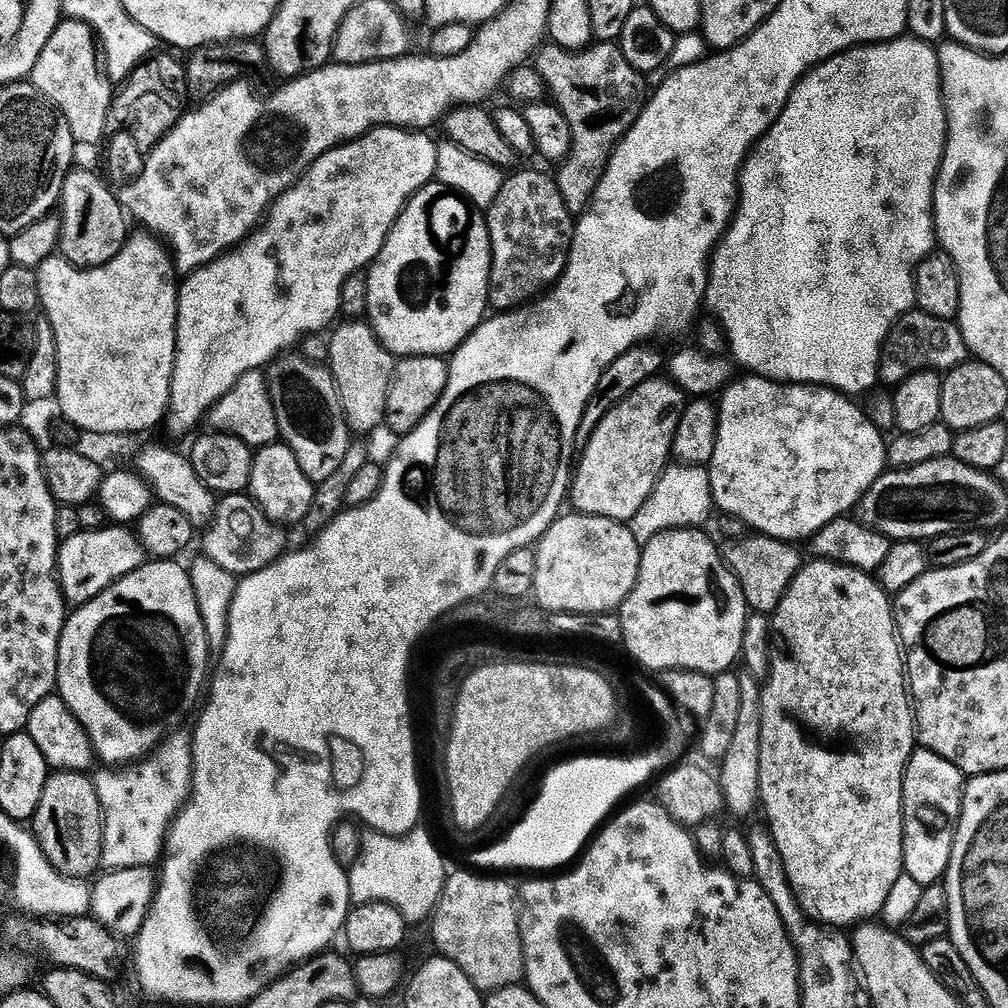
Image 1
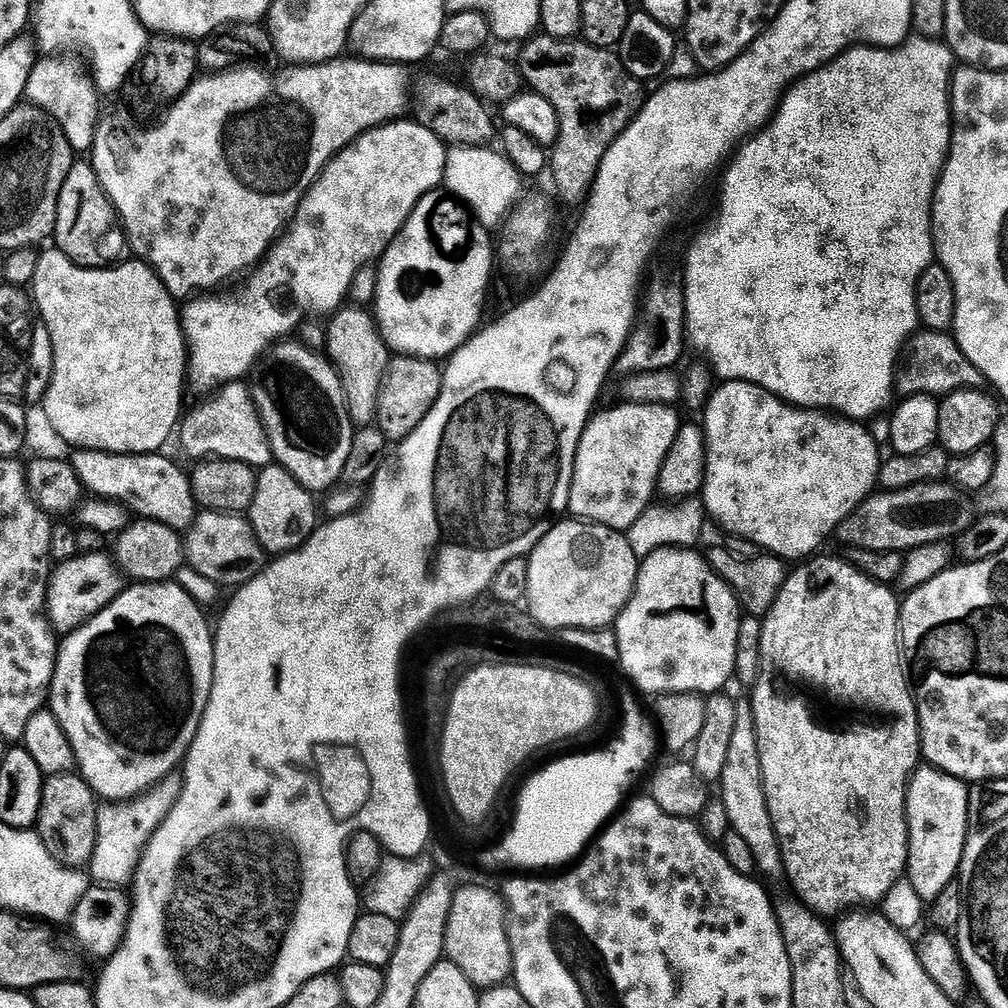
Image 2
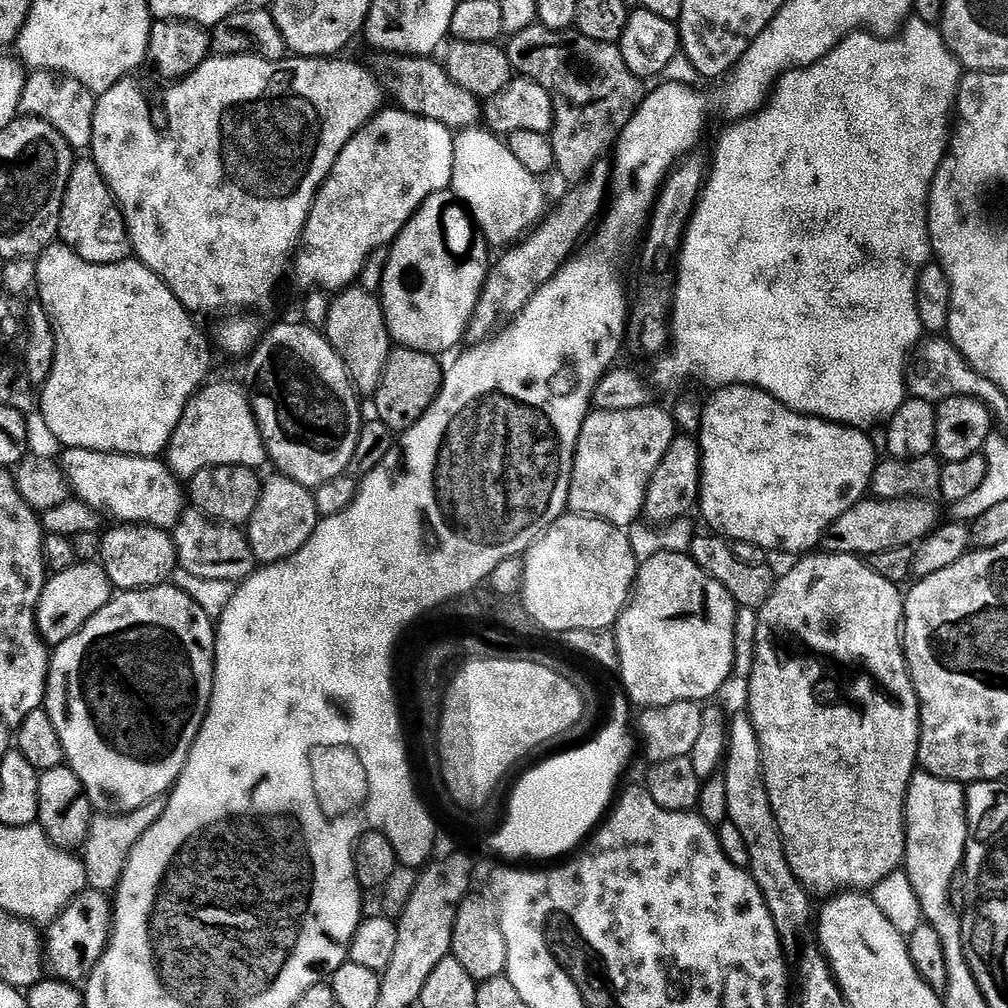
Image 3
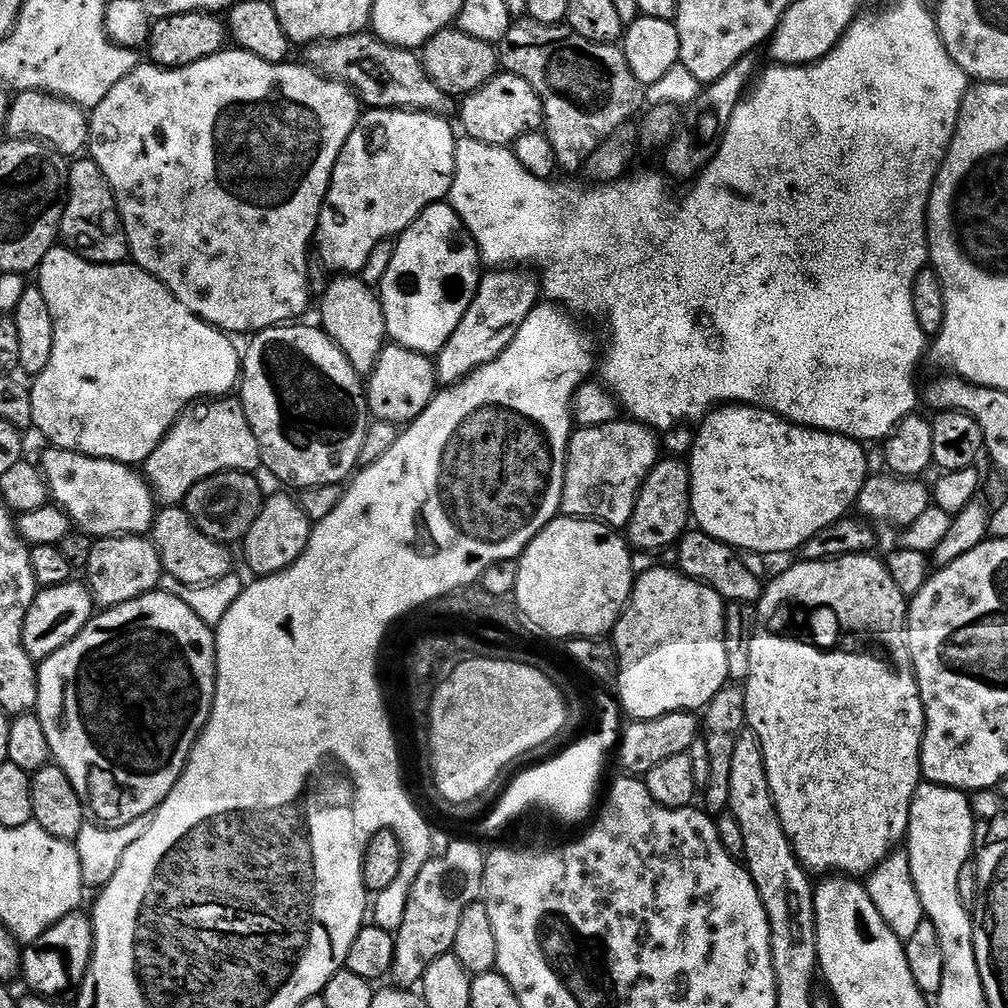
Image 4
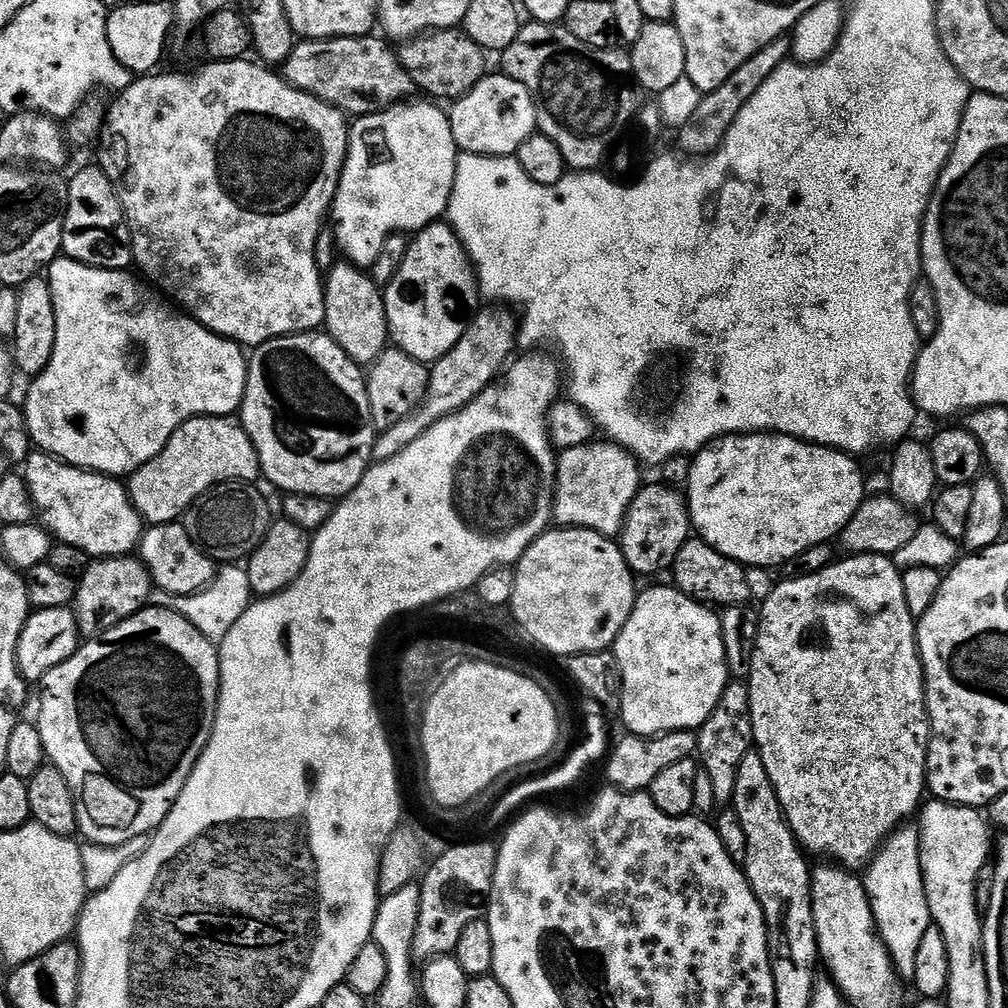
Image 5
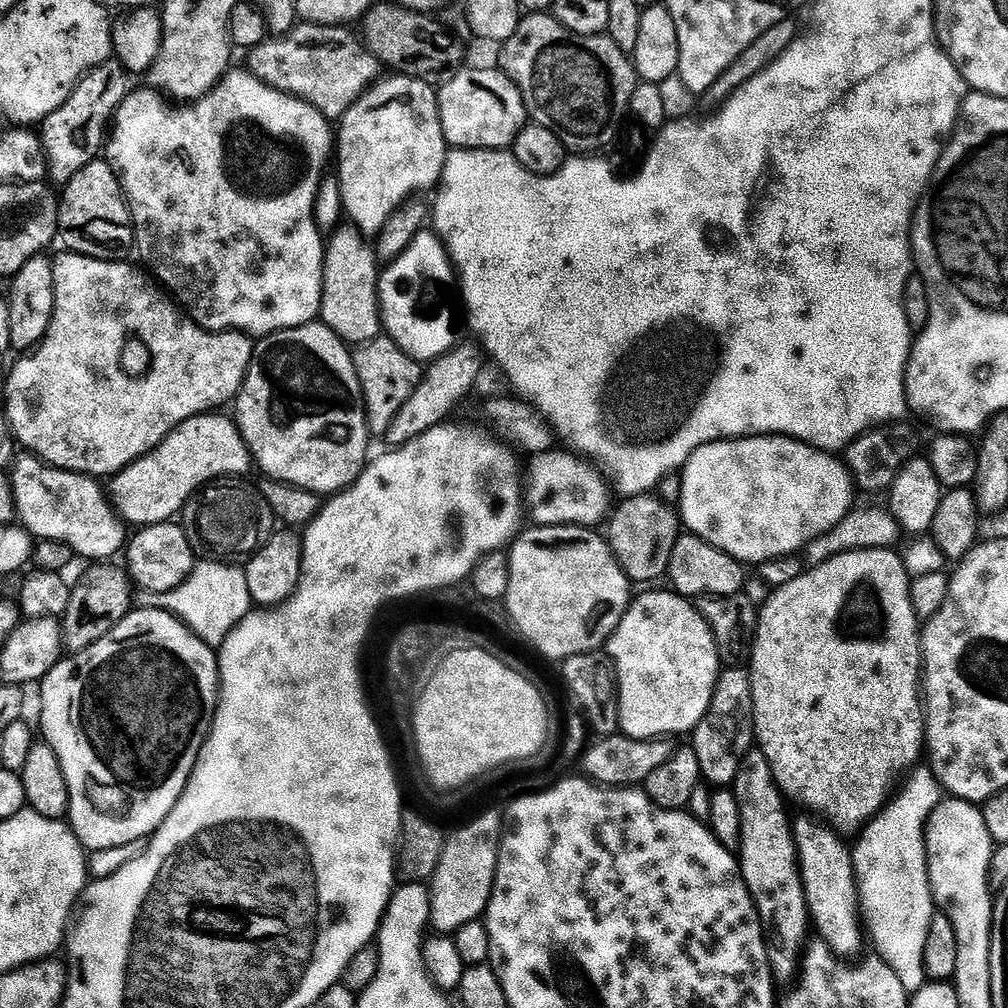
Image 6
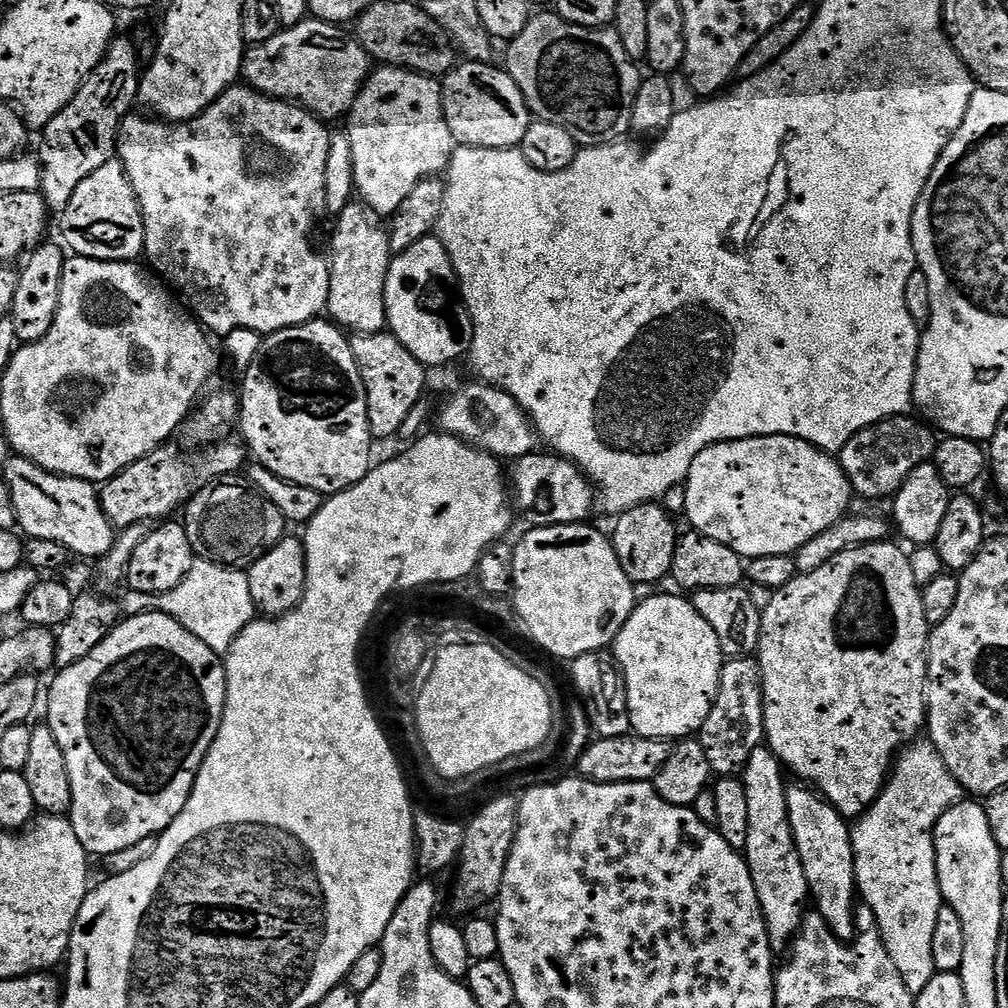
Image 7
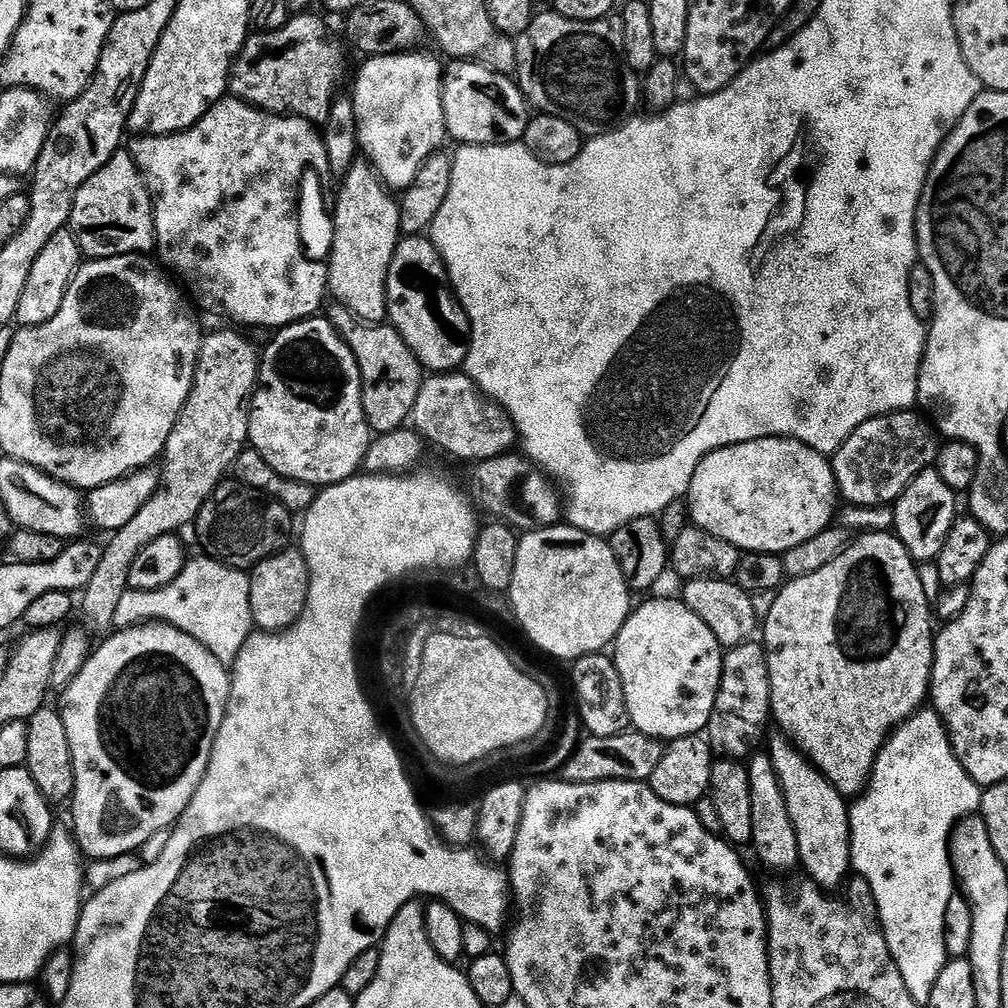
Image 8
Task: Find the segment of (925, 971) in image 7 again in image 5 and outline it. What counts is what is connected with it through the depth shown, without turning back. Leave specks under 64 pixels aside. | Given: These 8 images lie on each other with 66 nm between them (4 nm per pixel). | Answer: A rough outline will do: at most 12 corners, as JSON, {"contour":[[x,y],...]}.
{"contour":[[897,827],[863,873],[897,973],[932,924],[920,833]]}

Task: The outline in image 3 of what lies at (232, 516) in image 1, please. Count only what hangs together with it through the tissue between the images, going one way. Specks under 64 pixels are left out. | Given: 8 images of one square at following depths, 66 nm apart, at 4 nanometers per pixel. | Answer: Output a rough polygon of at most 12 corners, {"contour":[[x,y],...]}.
{"contour":[[181,516],[178,564],[200,580],[243,581],[258,561],[239,527]]}

